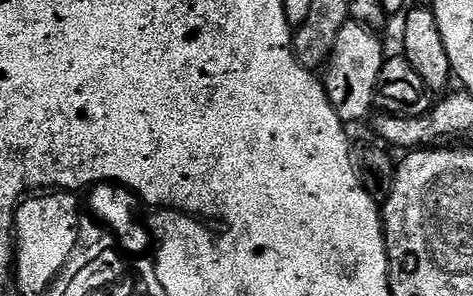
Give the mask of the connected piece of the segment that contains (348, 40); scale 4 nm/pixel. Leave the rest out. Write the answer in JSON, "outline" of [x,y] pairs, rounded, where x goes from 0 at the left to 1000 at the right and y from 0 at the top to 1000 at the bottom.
{"outline":[[[736,74],[719,101],[719,128],[710,128],[706,176],[687,220],[689,314],[710,385],[725,412],[765,405],[774,389],[780,395],[793,375],[799,267],[812,213],[812,186],[808,189],[805,142],[791,122],[797,118],[772,81]]]}

